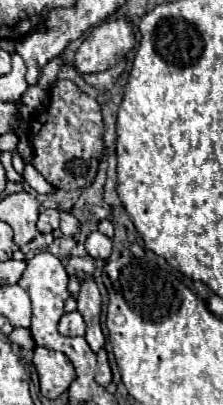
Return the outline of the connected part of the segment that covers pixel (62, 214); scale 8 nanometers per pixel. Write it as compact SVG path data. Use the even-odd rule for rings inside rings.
M59 210L59 228L65 236L73 236L81 230L81 222L71 214L71 212L65 212L65 210Z

